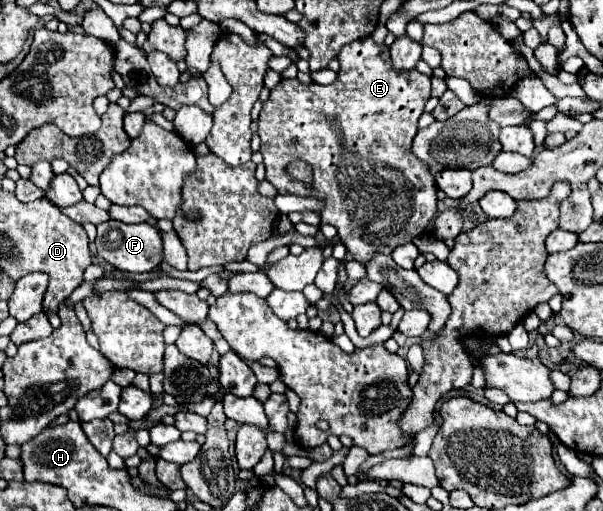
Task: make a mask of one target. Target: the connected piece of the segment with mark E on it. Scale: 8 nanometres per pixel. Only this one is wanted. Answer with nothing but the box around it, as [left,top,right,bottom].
[260,37,436,265]

